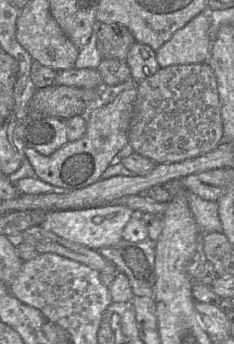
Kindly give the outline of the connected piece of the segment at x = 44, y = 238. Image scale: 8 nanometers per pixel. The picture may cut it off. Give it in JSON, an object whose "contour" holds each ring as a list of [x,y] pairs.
{"contour":[[[41,225],[27,228],[21,233],[21,238],[35,247],[40,254],[54,253],[85,264],[98,272],[113,273],[115,275],[118,272],[116,267],[103,258],[97,250],[92,250],[63,239],[53,232],[44,229]]]}

